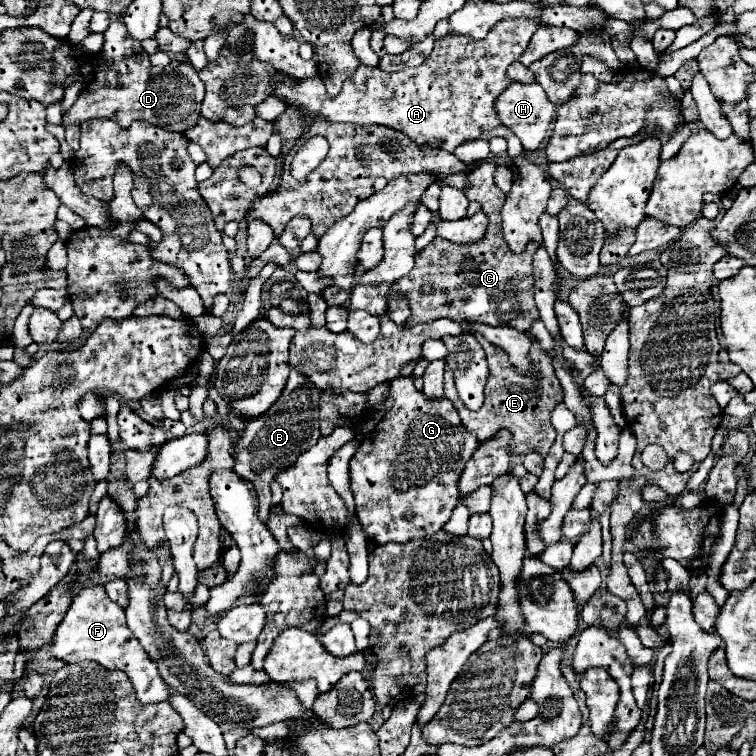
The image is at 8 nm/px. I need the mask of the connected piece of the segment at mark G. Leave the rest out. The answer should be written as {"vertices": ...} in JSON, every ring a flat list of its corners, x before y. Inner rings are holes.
{"vertices":[[412,375,394,377,390,381,390,397,394,399,392,409,376,425,376,431,364,437,350,461,350,489,356,501,356,515,372,543,408,543,408,539,424,539,440,531,460,499,458,481,464,465,480,445,476,435,470,435,460,423,452,401,448,397,428,399,414,387]]}

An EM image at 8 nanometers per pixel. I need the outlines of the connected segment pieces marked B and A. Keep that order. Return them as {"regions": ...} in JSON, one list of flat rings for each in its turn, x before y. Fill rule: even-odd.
{"regions":[[[292,371,288,377,288,383,282,391,282,395,276,399,276,403,256,419,248,421,248,427,236,445,236,465,234,471,242,477,254,483,258,493,258,515,266,523,268,521,268,509,270,509,270,483,276,479,280,471,284,471,288,465,292,465,300,453,304,453,308,447,316,445,320,431,318,431,318,401,320,391,304,379,304,375,298,375,298,371]],[[504,19,504,21,500,21,492,27,492,31,486,35,486,39,480,39,480,41,460,37,460,35,436,41,430,57,422,65,412,67,412,69,408,67,408,69,402,69,402,71,386,73,380,67,360,65,352,73,352,77,348,77,344,81,344,87,340,89,340,93,336,97,330,97,326,93,326,87,320,81,320,77,294,79,290,75,276,73,276,83,272,83,272,95,282,99,288,105,304,107,310,113,320,113,322,117,326,117,328,121,334,121,334,123,392,127,392,129,402,131,404,135,408,135,416,143,426,143,426,145,432,145,432,147,440,147,440,149,446,149,450,153,462,141,492,139,492,137,500,135,508,141,508,151,506,153,514,159,514,157,520,157,524,153,524,149,520,145,520,139,516,139,516,135,512,135,512,131,508,131,508,127,504,127,500,123,500,117,496,115,494,101,502,95,504,89,510,87,512,81,508,79,506,69,508,69,510,63,520,59,520,55,528,47,528,41,530,41,530,37,534,35,536,29,538,29,538,23,534,23,532,19]]]}

